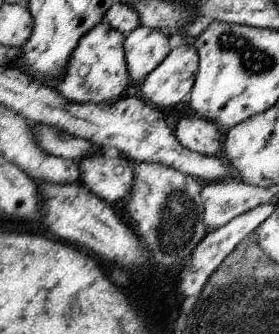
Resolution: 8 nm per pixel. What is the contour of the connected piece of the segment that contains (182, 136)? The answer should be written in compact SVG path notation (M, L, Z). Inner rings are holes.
M199 116L182 117L173 127L177 140L187 150L203 156L215 156L221 150L221 134L215 123Z

